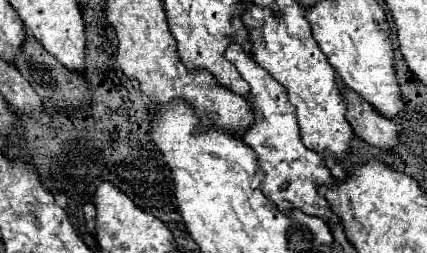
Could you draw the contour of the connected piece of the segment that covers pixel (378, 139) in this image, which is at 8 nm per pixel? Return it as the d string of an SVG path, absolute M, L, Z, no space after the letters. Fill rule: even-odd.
M341 84L341 96L347 102L345 118L349 120L353 132L381 150L391 150L399 132L397 124L383 114L377 114L377 110L373 110L373 106L369 106L361 94L347 90L345 84Z

